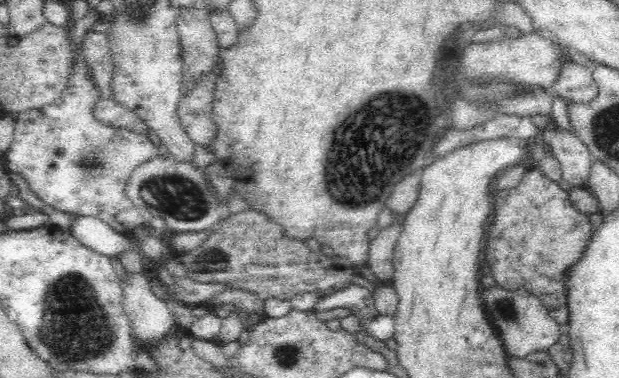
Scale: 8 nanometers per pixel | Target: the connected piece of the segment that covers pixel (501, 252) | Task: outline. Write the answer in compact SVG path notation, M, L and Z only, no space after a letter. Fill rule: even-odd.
M539 169L527 171L523 181L515 189L505 189L495 193L493 197L495 215L491 219L491 225L487 229L485 239L485 259L491 267L491 275L497 281L497 287L503 289L527 289L531 295L535 295L547 311L555 311L557 307L563 307L567 303L567 287L565 287L565 275L571 273L571 269L579 263L583 253L587 251L587 245L591 243L593 227L589 223L589 215L583 215L575 209L569 191L563 191L555 181L547 179Z

